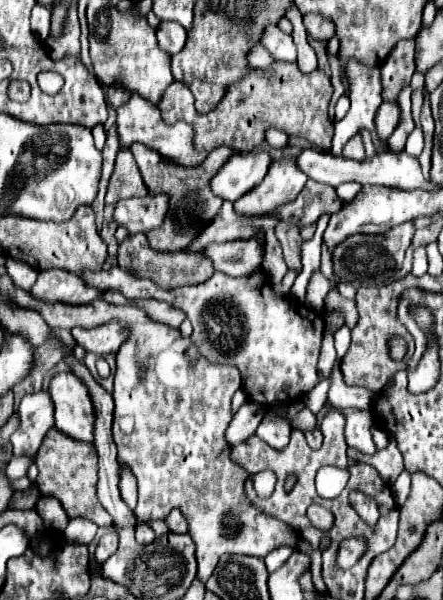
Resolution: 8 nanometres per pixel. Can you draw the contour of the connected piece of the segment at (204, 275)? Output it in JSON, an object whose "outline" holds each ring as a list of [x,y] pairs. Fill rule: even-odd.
{"outline":[[[142,233],[138,235],[128,235],[120,245],[118,245],[118,265],[128,271],[134,277],[158,277],[160,273],[182,273],[182,287],[184,285],[198,285],[208,281],[214,275],[214,265],[200,253],[158,253],[148,247],[148,241]]]}

